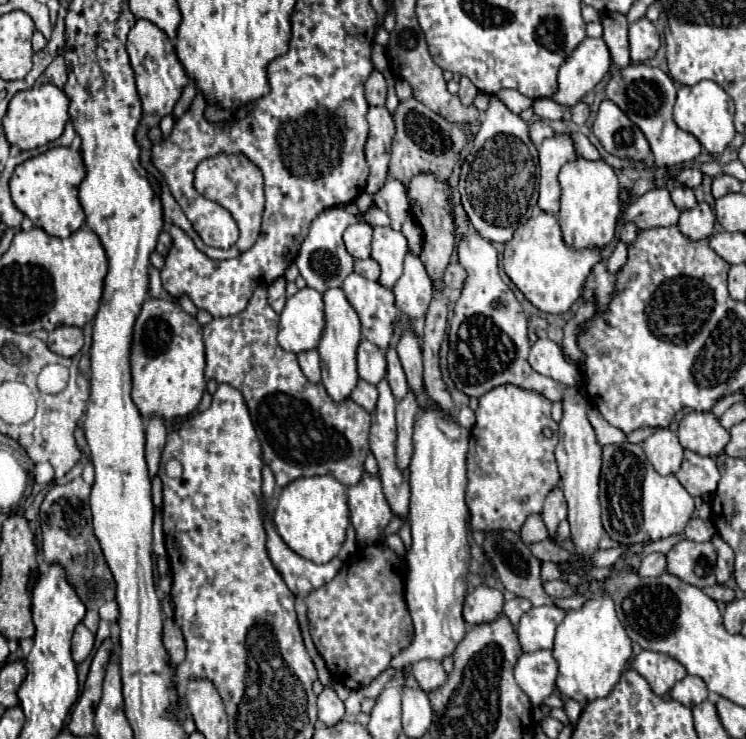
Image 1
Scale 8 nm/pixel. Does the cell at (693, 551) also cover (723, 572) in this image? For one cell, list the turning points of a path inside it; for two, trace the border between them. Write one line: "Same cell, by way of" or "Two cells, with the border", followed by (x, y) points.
Two cells, with the border (711, 541), (717, 552), (717, 562), (715, 565), (715, 575), (717, 583)

